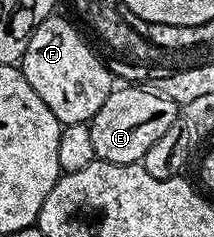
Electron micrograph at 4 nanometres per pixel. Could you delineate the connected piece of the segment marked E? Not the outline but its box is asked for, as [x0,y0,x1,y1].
[90,87,180,163]

